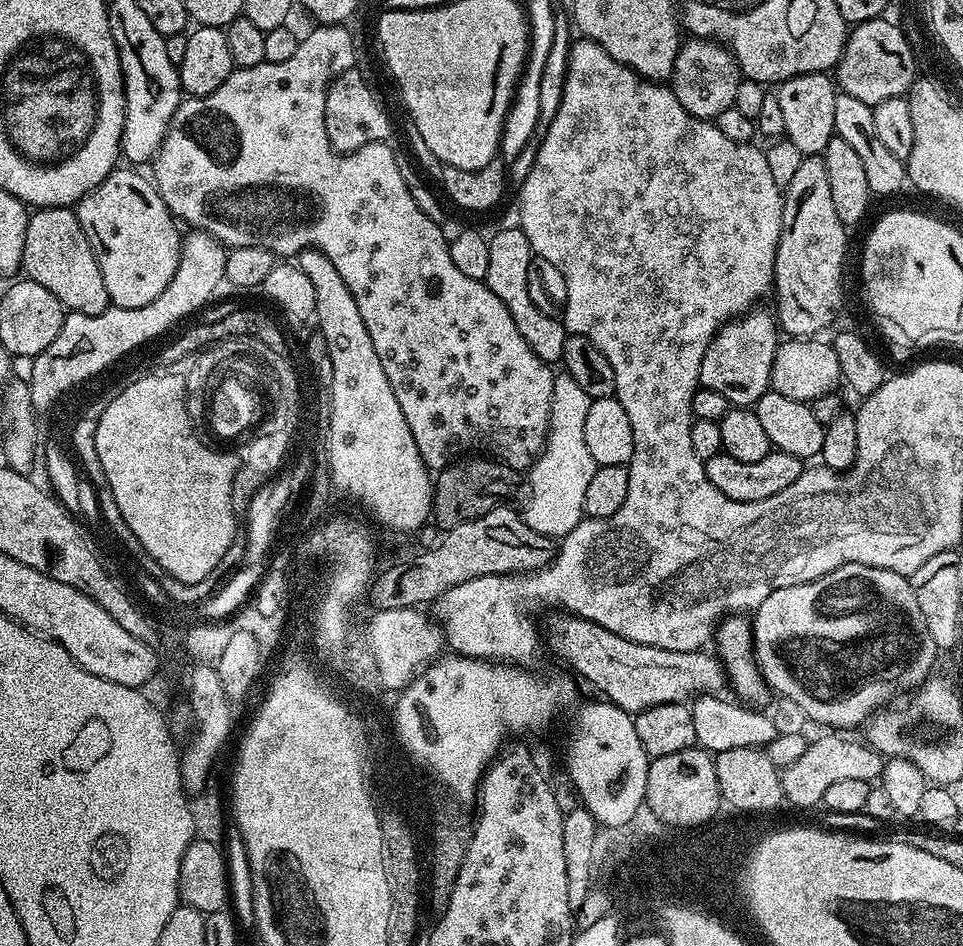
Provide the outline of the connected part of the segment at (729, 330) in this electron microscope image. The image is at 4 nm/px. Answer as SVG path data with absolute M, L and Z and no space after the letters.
M757 306L750 312L729 320L716 331L716 337L702 354L700 387L718 390L727 398L729 405L737 408L752 408L770 390L770 370L778 343L778 321L771 311L763 312Z

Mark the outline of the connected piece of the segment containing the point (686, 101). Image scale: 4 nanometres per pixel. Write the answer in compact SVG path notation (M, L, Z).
M688 38L681 43L676 55L670 87L678 102L682 102L682 106L687 112L694 114L694 118L715 121L722 110L735 105L741 79L740 67L724 45L715 40Z

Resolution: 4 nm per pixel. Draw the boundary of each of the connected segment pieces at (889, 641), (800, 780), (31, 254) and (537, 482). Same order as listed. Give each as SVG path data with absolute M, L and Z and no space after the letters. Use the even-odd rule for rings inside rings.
M847 564L817 580L774 590L774 594L754 610L751 621L756 665L769 689L775 695L777 692L785 696L814 723L825 724L828 730L859 729L869 716L929 679L938 655L934 638L930 638L930 630L926 630L922 610L918 610L911 579L894 570L874 566Z
M824 734L817 740L813 739L808 745L806 754L798 758L798 762L792 762L780 773L782 790L785 801L796 808L812 808L823 801L826 790L831 785L843 782L844 779L852 779L857 782L866 782L871 785L879 781L884 774L885 757L875 752L866 742L859 739L847 740L844 734Z
M71 207L38 208L29 215L26 246L22 246L22 272L27 279L38 282L38 286L46 286L68 312L93 316L110 307L98 258L94 258L94 250Z
M567 374L554 375L548 434L544 438L544 448L532 461L527 473L526 484L532 487L532 493L528 496L528 505L522 508L526 526L530 526L530 530L538 530L538 534L563 538L585 519L586 485L590 478L594 478L598 467L586 447L586 413L592 401L574 378Z

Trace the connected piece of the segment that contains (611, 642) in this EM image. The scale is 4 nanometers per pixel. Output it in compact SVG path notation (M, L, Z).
M560 614L548 628L546 644L582 679L589 680L603 699L629 714L650 706L682 704L698 696L714 696L726 688L723 666L715 655L707 656L707 651L671 652L658 646L630 642L581 616Z

